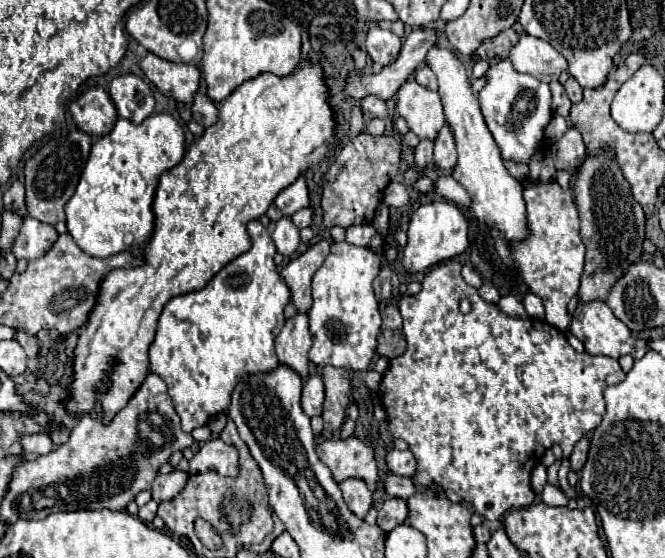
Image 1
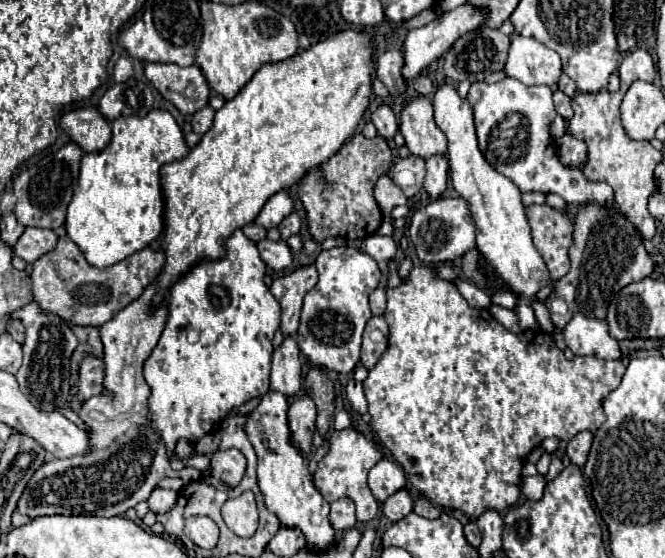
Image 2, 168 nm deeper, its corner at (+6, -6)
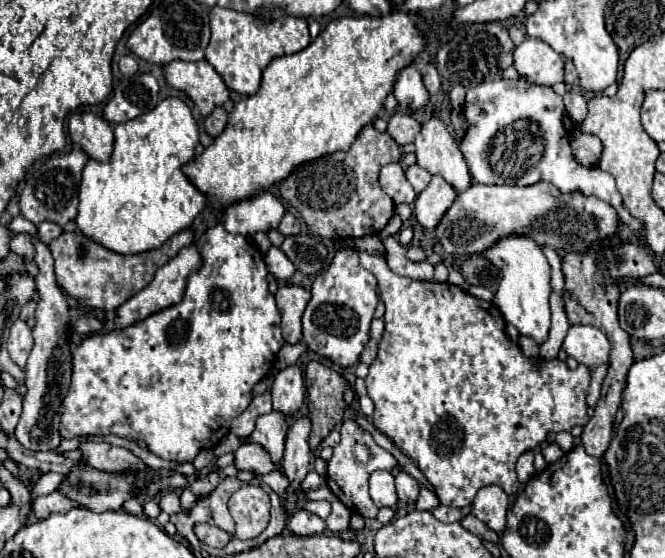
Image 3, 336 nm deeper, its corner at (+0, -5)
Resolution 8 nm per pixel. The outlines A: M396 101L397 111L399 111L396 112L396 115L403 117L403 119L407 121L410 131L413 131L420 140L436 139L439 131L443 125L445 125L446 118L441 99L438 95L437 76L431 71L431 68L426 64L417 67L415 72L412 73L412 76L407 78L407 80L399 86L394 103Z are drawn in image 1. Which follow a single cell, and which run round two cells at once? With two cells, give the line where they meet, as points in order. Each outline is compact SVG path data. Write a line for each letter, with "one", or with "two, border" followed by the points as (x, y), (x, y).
A: two, border (412, 75), (422, 86), (437, 92)

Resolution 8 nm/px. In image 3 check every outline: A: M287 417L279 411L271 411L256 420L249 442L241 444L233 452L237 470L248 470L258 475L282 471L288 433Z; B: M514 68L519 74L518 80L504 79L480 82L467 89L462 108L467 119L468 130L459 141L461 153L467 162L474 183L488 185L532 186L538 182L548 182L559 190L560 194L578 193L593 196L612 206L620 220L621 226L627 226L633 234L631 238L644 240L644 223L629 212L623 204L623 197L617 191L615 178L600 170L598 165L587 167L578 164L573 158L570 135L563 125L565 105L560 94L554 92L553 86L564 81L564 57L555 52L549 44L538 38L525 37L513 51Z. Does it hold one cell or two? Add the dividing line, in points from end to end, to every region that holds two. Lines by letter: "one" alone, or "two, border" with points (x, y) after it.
A: two, border (249, 441), (258, 443), (268, 453), (276, 469)
B: two, border (520, 77), (531, 83), (544, 84), (551, 87)

